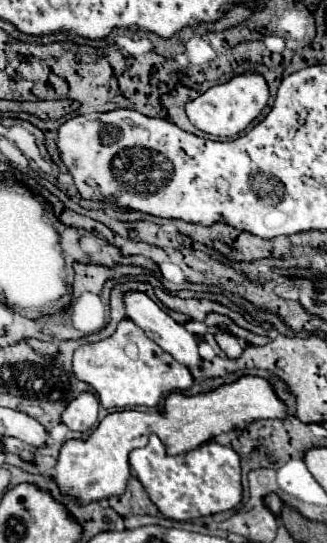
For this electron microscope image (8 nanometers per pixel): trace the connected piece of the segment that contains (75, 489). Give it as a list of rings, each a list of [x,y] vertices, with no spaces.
[[[241,376],[235,382],[221,384],[215,390],[199,392],[195,396],[183,392],[171,392],[165,398],[163,410],[115,410],[109,412],[99,426],[85,440],[67,440],[57,458],[53,476],[65,494],[73,494],[81,504],[103,500],[125,492],[125,484],[131,478],[127,456],[133,448],[147,444],[155,432],[165,444],[167,452],[183,454],[209,442],[213,436],[231,432],[235,428],[247,428],[257,420],[287,418],[287,404],[275,394],[271,382],[263,376]]]

